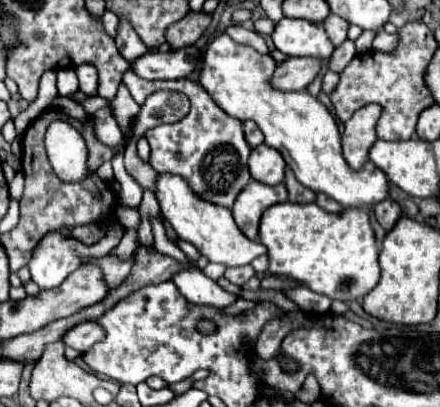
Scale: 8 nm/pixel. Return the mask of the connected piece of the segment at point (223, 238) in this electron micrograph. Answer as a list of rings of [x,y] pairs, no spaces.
[[[160,175],[156,183],[156,199],[160,203],[162,215],[170,221],[174,231],[182,241],[192,243],[200,255],[206,255],[210,263],[220,263],[224,267],[244,267],[252,263],[260,253],[266,253],[264,245],[258,241],[252,241],[244,237],[244,233],[238,229],[232,211],[224,209],[220,205],[212,205],[206,201],[200,201],[188,187],[188,183],[178,175]]]

